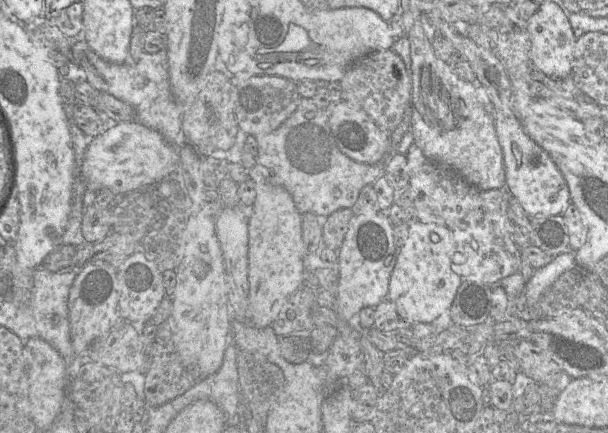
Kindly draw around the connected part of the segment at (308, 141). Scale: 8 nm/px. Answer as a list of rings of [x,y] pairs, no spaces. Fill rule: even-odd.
[[[300,98],[292,115],[277,129],[270,133],[254,136],[258,143],[257,163],[271,170],[271,183],[284,187],[292,196],[300,214],[308,212],[327,217],[342,208],[353,208],[361,189],[372,185],[378,177],[384,175],[386,161],[391,154],[398,152],[406,155],[414,143],[411,131],[411,105],[404,113],[400,124],[390,134],[390,150],[384,160],[375,164],[360,163],[346,156],[337,146],[329,126],[329,112],[318,107],[312,98]]]

